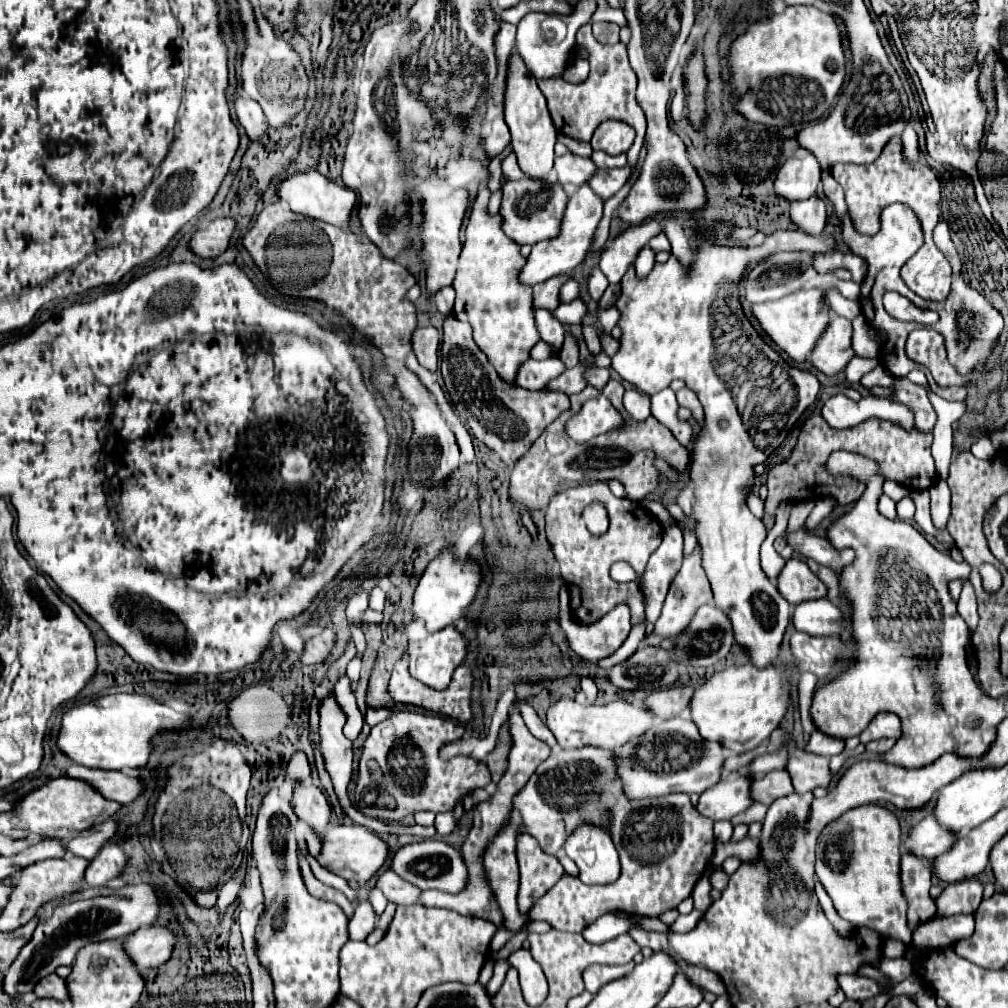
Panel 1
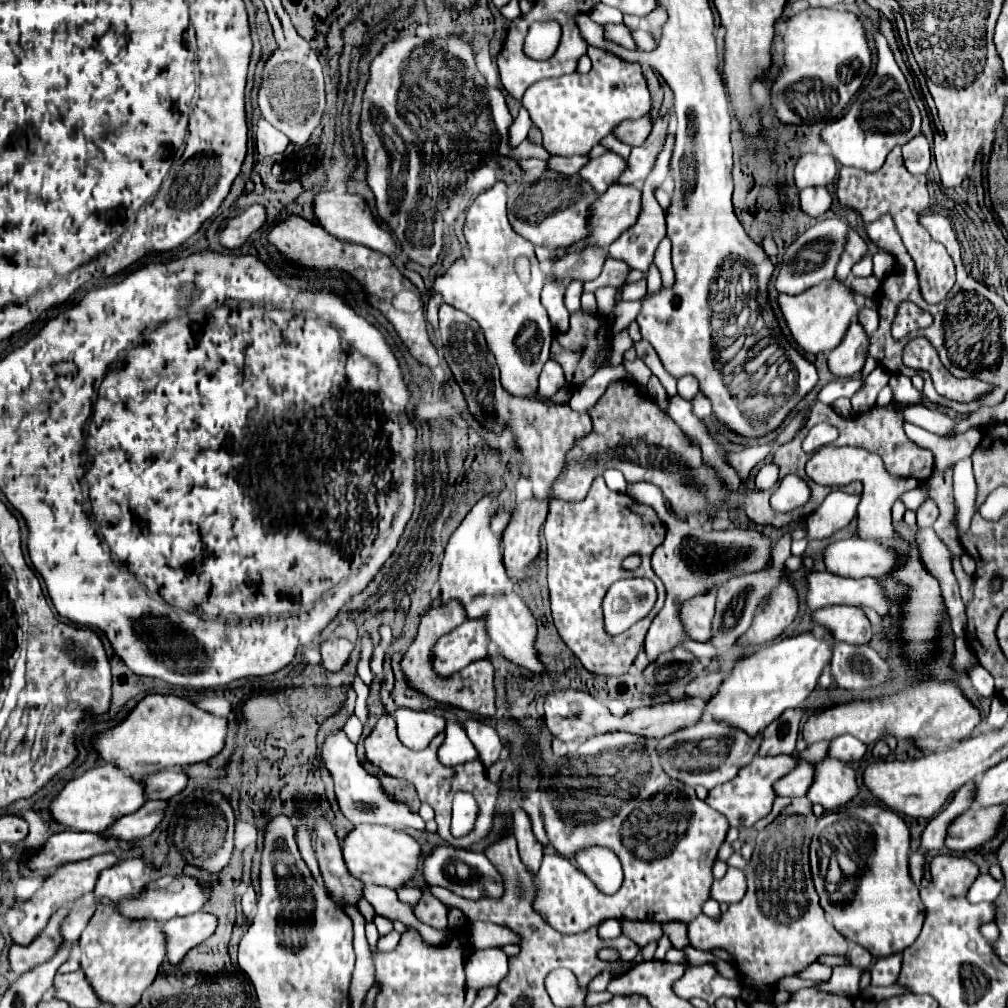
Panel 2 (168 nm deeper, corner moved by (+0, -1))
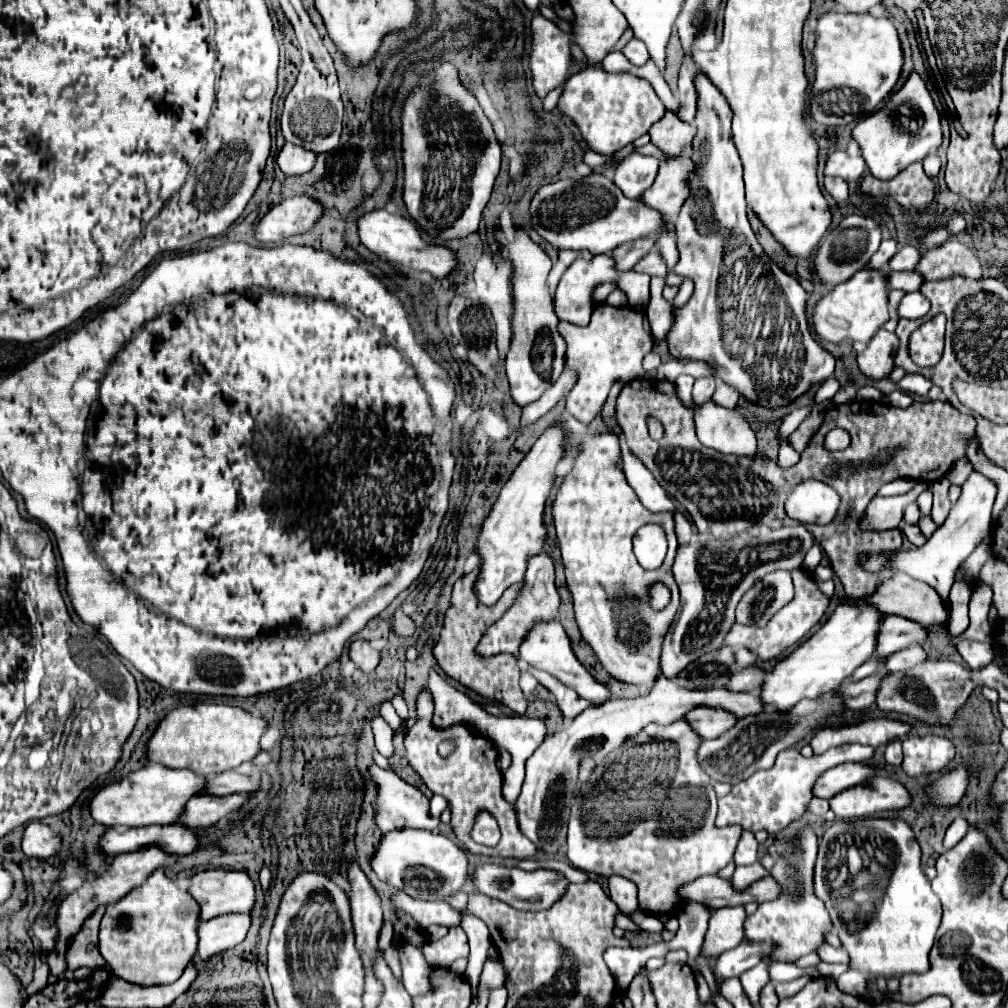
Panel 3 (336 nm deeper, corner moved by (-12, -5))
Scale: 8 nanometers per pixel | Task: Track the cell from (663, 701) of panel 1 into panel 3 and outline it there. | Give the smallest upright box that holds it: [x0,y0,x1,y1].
[726,666,764,694]

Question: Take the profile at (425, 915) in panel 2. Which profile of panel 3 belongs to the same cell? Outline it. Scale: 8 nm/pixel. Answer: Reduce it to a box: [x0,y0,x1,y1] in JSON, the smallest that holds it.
[424,926,468,966]

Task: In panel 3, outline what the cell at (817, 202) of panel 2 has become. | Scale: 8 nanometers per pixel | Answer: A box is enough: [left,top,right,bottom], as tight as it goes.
[824,178,848,204]

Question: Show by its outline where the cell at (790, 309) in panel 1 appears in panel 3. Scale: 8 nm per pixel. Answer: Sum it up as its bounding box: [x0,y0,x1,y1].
[812,270,890,344]

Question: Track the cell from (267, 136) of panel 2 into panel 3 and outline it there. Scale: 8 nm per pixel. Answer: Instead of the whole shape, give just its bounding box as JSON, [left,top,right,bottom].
[276,142,316,174]

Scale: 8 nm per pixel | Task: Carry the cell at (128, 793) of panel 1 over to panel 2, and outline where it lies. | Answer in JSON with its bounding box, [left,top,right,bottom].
[142,768,188,800]

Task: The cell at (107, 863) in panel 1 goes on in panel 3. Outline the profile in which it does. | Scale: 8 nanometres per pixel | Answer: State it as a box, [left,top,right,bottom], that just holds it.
[98,868,196,986]

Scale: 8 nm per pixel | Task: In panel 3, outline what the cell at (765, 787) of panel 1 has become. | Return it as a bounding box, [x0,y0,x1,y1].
[812,762,880,800]

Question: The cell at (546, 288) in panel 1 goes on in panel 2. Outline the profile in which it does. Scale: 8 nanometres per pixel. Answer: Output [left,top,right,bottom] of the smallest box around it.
[550,246,608,284]

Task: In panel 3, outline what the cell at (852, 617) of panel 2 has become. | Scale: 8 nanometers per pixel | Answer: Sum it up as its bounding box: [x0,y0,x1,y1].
[876,616,928,656]

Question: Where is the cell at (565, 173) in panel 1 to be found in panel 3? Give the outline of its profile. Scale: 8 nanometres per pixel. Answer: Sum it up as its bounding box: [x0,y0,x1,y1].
[614,154,658,198]

